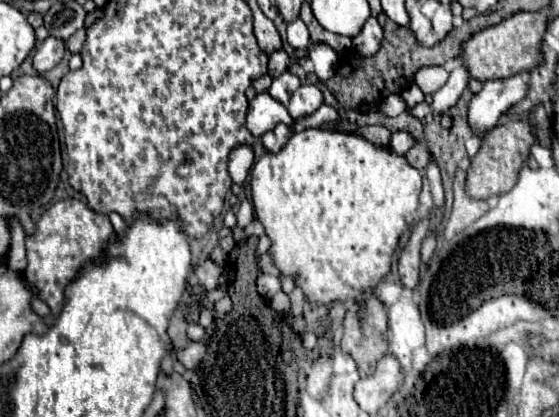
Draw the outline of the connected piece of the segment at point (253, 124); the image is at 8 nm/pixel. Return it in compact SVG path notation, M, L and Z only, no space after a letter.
M268 91L258 93L248 105L248 113L246 113L248 131L254 137L260 137L266 131L270 131L272 127L276 127L278 123L292 125L294 119L290 117L290 113L286 111L286 107L280 101L272 99L272 95L268 95Z

